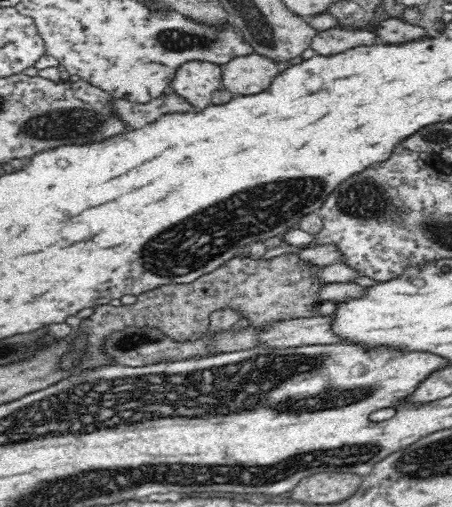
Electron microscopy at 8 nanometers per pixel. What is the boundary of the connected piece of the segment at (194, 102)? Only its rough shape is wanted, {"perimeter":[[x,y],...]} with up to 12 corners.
{"perimeter":[[183,63],[172,87],[193,107],[204,109],[222,90],[222,66]]}

